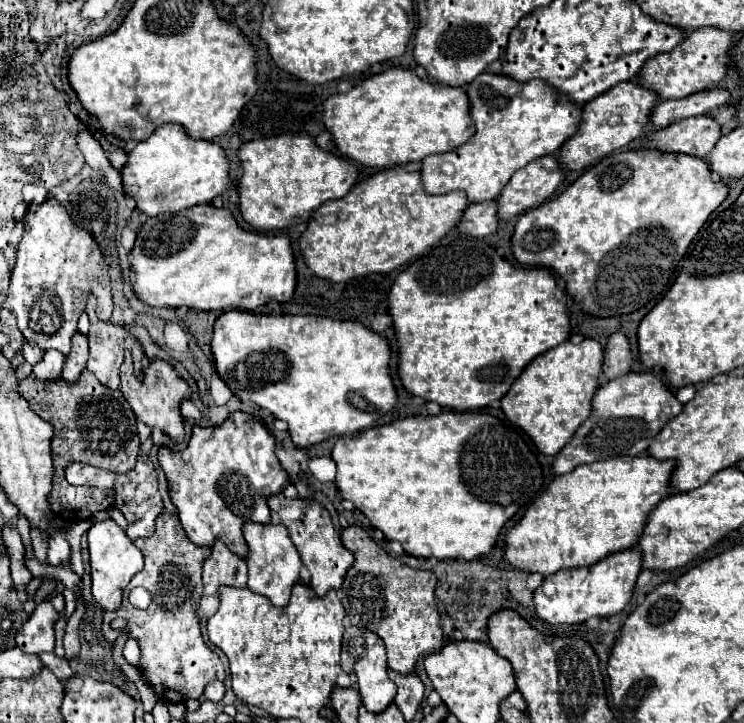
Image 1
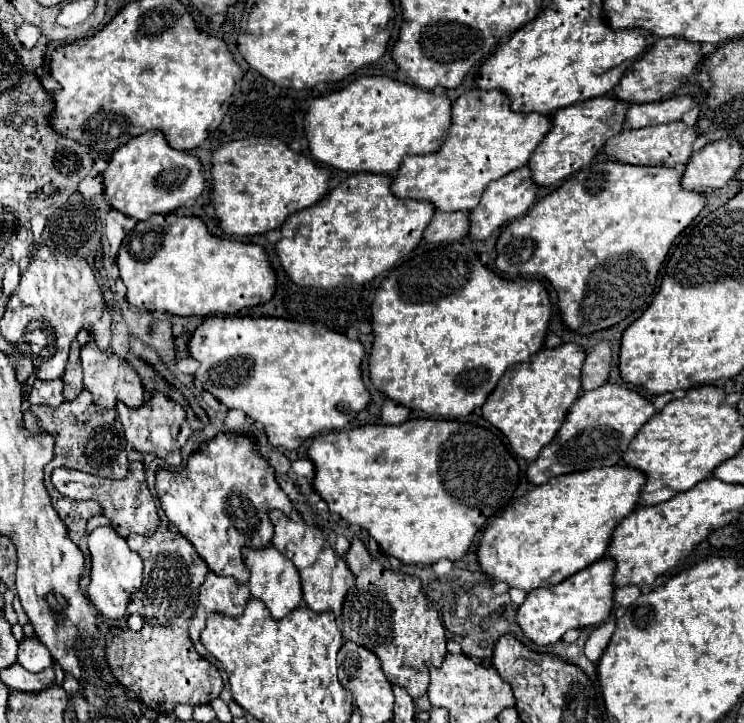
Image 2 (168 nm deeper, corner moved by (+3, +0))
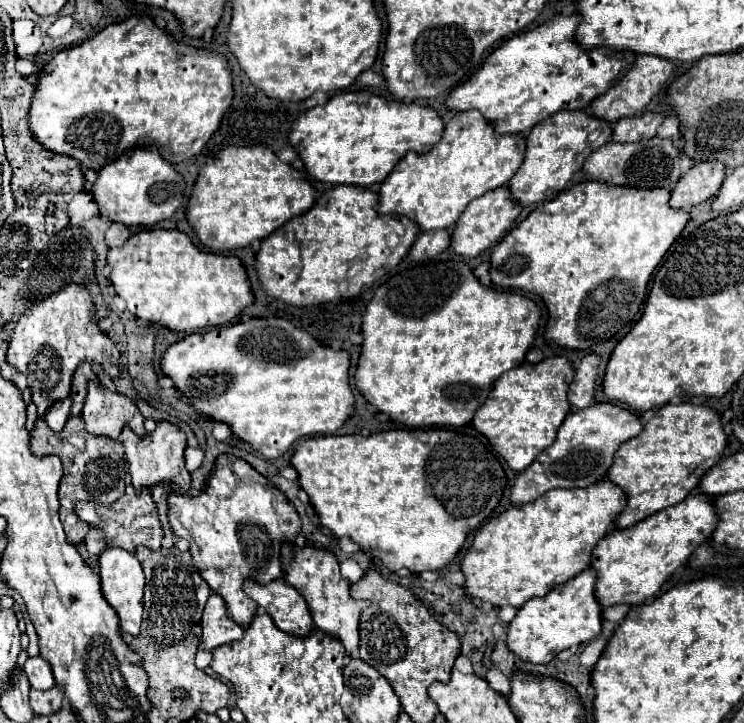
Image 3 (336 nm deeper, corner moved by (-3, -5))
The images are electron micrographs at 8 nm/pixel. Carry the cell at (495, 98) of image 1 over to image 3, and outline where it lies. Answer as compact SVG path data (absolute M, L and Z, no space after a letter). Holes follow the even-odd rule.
M475 109L469 113L455 113L445 125L441 141L427 155L407 153L385 183L381 183L379 211L381 215L407 215L421 227L421 231L453 229L457 217L465 211L465 205L491 189L507 185L523 159L525 135L493 133L493 123L485 121Z

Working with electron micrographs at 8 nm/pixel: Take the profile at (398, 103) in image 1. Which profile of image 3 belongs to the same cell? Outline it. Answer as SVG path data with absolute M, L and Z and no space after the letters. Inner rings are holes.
M347 91L333 95L325 105L317 105L309 111L303 111L289 135L293 147L297 147L299 157L303 159L309 175L317 181L333 183L333 185L359 185L371 187L375 183L385 181L385 177L393 171L393 167L405 157L405 153L415 151L417 155L427 153L433 145L441 139L443 133L443 119L433 107L421 107L417 103L403 103L403 101L389 101L381 95L371 91Z

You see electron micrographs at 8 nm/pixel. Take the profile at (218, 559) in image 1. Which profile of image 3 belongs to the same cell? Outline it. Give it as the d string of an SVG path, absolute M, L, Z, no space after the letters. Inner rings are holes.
M217 593L211 595L207 601L207 607L205 607L203 619L201 619L201 627L203 627L203 637L201 637L201 643L197 649L197 657L195 657L195 665L199 669L205 669L211 663L211 649L215 649L223 643L237 641L245 633L245 629L229 617L227 605Z

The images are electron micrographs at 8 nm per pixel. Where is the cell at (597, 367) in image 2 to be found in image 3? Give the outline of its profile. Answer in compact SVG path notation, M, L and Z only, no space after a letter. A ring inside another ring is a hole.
M597 353L585 355L583 361L577 365L575 379L569 387L569 403L577 409L589 407L595 399L595 385L597 385L597 367L601 357Z

